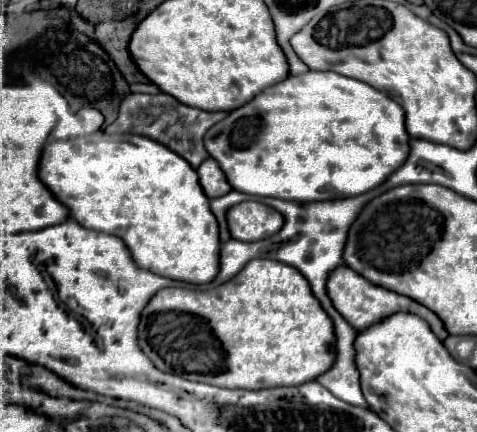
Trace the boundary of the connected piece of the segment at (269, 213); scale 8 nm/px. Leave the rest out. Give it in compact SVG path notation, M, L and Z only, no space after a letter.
M242 201L230 207L226 219L230 235L240 241L258 241L262 237L270 237L284 225L284 219L276 209L258 201Z

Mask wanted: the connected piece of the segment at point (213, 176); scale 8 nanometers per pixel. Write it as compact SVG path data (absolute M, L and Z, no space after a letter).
M206 159L198 169L198 179L200 185L204 189L204 193L214 199L214 197L222 197L230 191L230 185L226 183L226 177L222 173L222 169L218 169L218 163L214 159Z

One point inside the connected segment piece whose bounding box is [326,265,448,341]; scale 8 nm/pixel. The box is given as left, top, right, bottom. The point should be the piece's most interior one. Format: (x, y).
(362, 304)

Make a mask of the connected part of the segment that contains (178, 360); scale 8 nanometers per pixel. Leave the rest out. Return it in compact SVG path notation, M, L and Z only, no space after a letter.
M252 259L236 277L208 291L184 287L160 289L140 313L138 345L154 367L164 373L178 373L190 381L226 389L266 389L302 385L330 369L330 361L334 361L330 351L334 347L334 327L296 269L272 259Z

